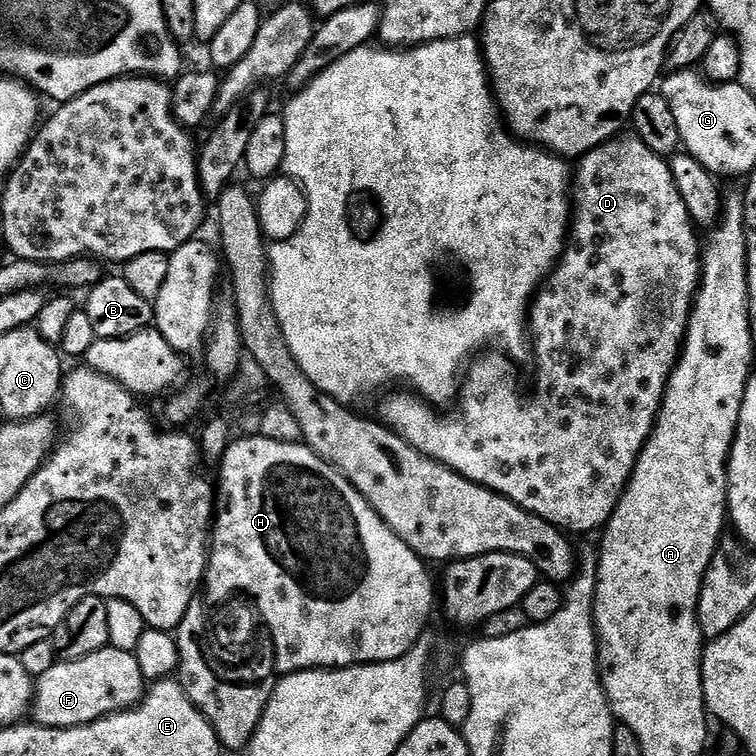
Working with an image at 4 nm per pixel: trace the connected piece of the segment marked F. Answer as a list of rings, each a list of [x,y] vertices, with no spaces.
[[[109,646],[86,658],[57,660],[46,674],[35,677],[30,716],[42,728],[77,728],[135,708],[145,691],[136,653]]]

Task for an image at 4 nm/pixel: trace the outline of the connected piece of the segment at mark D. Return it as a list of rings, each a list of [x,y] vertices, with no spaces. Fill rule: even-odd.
[[[624,134],[619,138],[613,138],[606,144],[599,144],[594,150],[590,150],[585,156],[579,157],[577,168],[574,168],[574,175],[570,180],[570,231],[564,246],[564,254],[560,257],[559,264],[552,269],[548,274],[548,279],[540,285],[535,296],[530,301],[530,311],[526,321],[527,331],[530,333],[530,352],[532,348],[532,356],[536,359],[536,381],[532,384],[532,401],[523,400],[520,397],[520,388],[516,385],[516,372],[512,369],[512,364],[507,360],[509,357],[504,354],[496,354],[500,356],[484,356],[471,361],[472,369],[468,372],[468,377],[463,380],[458,388],[458,401],[460,400],[460,416],[436,416],[437,409],[426,403],[419,395],[411,394],[412,396],[388,396],[380,404],[380,416],[378,415],[379,423],[385,428],[389,428],[391,432],[396,432],[410,446],[414,446],[414,450],[418,450],[422,455],[428,456],[432,460],[437,460],[440,464],[444,464],[450,470],[454,470],[462,478],[466,478],[470,482],[474,482],[483,488],[489,488],[490,491],[496,492],[500,496],[505,496],[510,502],[514,502],[518,506],[522,506],[522,510],[526,510],[530,514],[534,514],[538,518],[542,518],[546,522],[550,522],[555,528],[563,530],[565,533],[573,534],[572,532],[596,532],[607,525],[609,518],[614,514],[614,510],[618,506],[618,502],[622,498],[622,494],[626,490],[626,486],[632,477],[634,466],[638,462],[638,458],[644,449],[644,443],[650,438],[652,427],[656,425],[656,416],[660,413],[660,403],[664,400],[664,391],[668,385],[668,379],[674,369],[676,369],[676,361],[680,359],[680,350],[684,347],[684,335],[688,332],[688,316],[692,312],[692,303],[696,301],[696,290],[700,286],[700,269],[702,267],[702,244],[696,235],[697,229],[694,227],[690,214],[686,210],[686,202],[682,202],[682,194],[678,194],[678,186],[674,186],[674,178],[672,172],[668,168],[668,160],[665,157],[654,154],[654,150],[650,150],[650,146],[646,146],[646,142],[642,142],[635,134]]]

